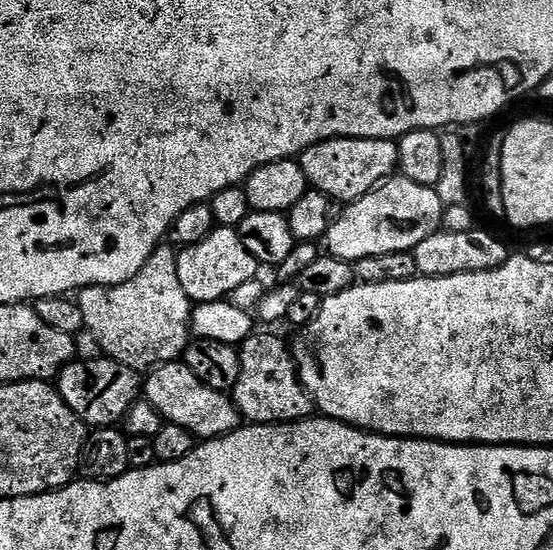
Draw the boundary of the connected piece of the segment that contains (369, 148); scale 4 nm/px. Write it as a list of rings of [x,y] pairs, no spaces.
[[[337,136],[302,152],[299,163],[309,179],[310,189],[327,194],[342,202],[352,202],[365,196],[378,184],[384,184],[398,171],[399,150],[392,140],[343,138]]]

